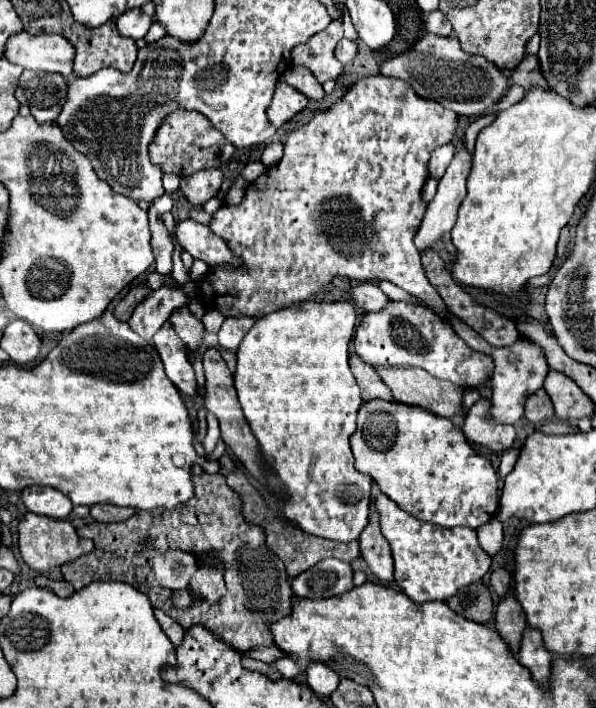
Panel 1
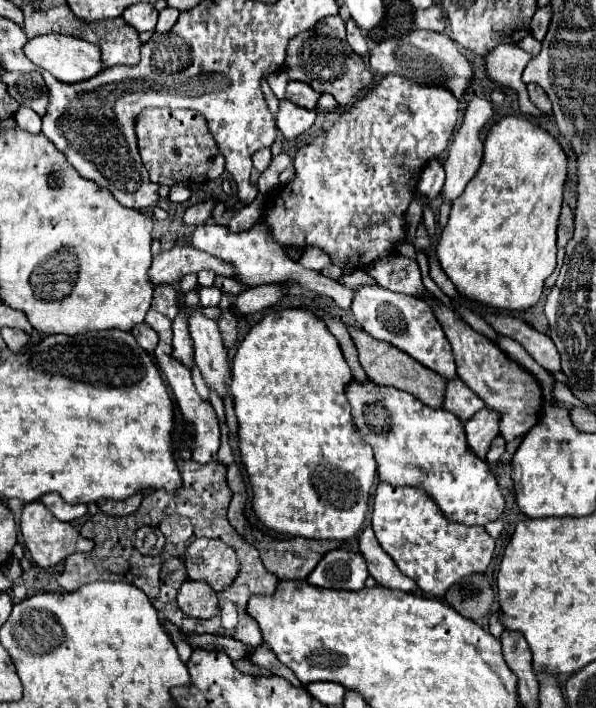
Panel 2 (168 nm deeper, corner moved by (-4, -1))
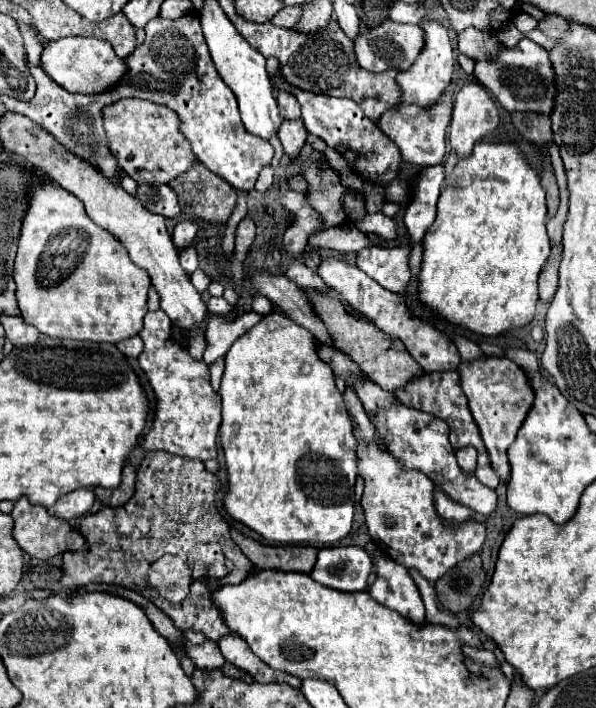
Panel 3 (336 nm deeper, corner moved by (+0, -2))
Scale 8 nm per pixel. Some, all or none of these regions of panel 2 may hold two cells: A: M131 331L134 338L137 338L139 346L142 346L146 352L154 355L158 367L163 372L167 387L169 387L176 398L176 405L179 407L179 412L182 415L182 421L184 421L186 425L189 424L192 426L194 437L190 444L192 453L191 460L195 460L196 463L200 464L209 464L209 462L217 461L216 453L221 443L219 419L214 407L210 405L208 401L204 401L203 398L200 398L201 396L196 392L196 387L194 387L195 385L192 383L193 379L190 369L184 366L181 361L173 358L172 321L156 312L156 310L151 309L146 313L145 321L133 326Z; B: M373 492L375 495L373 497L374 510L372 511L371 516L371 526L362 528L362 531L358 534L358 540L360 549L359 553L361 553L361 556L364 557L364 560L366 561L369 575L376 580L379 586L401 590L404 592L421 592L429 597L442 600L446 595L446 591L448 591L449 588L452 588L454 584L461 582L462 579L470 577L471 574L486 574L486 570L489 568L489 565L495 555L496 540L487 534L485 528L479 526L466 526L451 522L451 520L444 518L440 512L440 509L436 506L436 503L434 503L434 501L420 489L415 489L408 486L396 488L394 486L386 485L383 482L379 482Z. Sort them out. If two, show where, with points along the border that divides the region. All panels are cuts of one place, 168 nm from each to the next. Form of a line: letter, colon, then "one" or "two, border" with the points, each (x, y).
A: two, border (145, 320), (156, 332), (158, 338), (153, 353)
B: two, border (371, 526), (375, 538), (381, 547), (391, 558), (395, 566), (414, 582), (418, 591)

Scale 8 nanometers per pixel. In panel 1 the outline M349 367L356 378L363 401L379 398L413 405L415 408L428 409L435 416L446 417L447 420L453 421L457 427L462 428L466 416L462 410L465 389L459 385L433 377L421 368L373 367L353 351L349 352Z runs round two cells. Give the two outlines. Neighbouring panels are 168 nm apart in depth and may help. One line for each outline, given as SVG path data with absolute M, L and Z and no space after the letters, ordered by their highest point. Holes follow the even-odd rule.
M353 351L349 352L349 367L356 378L363 401L373 398L393 400L390 388L380 380L376 367L361 359Z
M376 367L380 380L390 392L394 401L415 408L428 409L435 416L446 417L457 427L462 428L466 414L462 410L463 393L465 389L455 383L438 379L426 372L425 369L413 367Z

